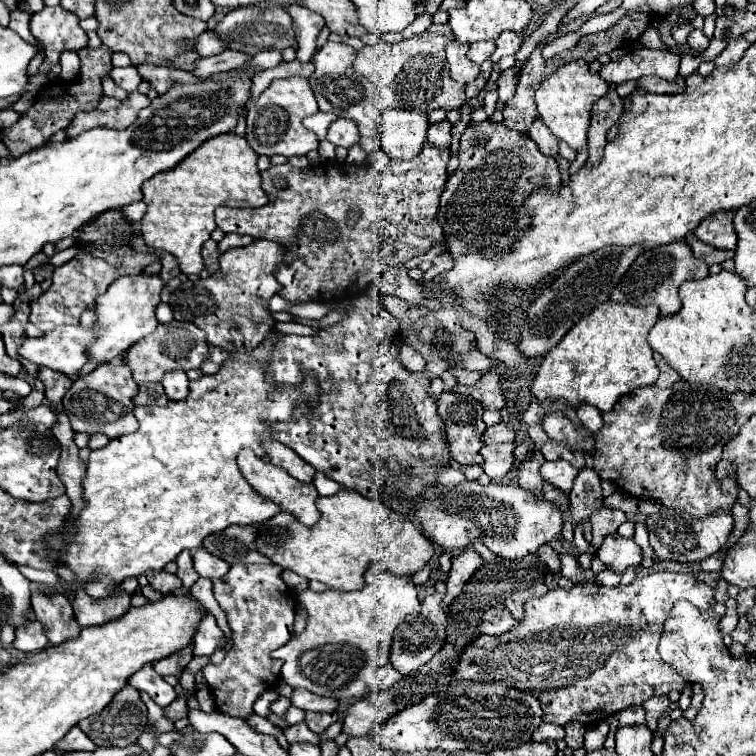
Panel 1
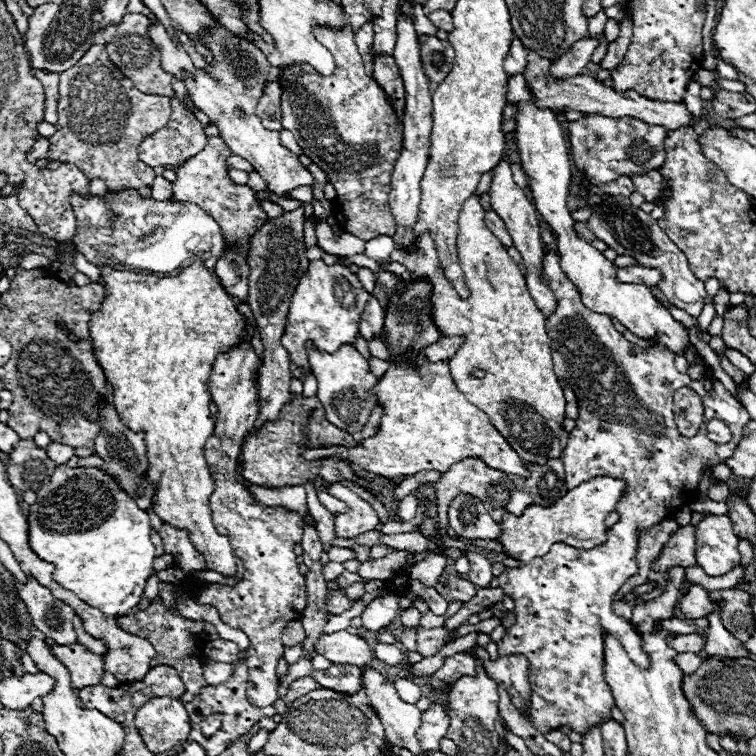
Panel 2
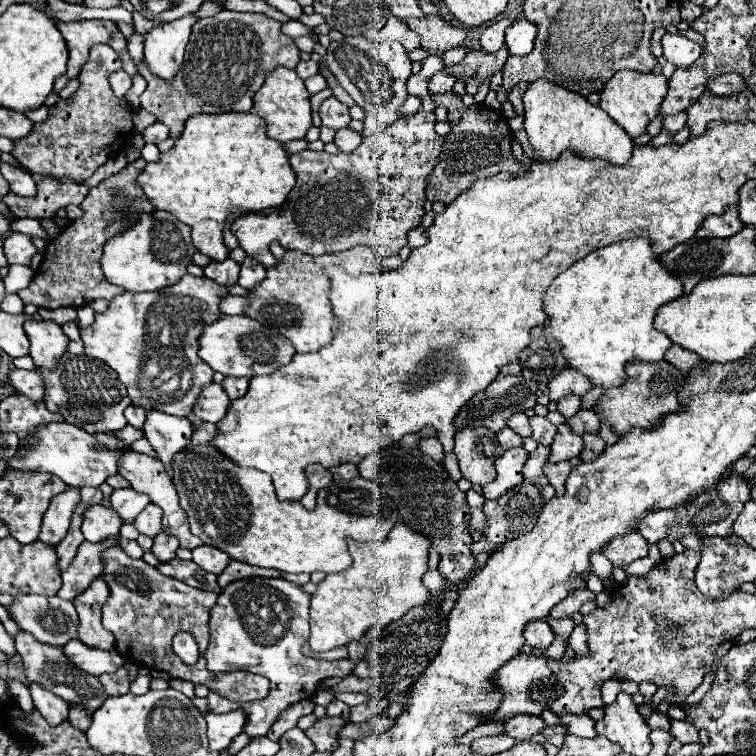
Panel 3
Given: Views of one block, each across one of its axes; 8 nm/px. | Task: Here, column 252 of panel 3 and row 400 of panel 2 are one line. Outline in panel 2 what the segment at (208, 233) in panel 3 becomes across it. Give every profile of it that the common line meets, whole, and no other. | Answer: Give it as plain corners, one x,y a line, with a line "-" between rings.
196,260
174,278
158,278
150,274
134,274
128,270
114,270
110,266
100,268
104,282
104,302
90,318
92,348
98,364
102,366
108,384
114,394
114,408
128,428
146,434
148,448
148,480
158,486
154,496
154,512
162,522
174,528
190,530
190,540
196,550
206,558
208,570
216,570
224,576
236,572
236,556
230,540
216,532
210,512
210,494
214,492
214,480
204,460
204,444
214,432
214,416
208,410
210,390
208,376
212,364
220,352
228,352
244,338
244,316
236,310
236,302
224,290
218,276
214,276
204,262

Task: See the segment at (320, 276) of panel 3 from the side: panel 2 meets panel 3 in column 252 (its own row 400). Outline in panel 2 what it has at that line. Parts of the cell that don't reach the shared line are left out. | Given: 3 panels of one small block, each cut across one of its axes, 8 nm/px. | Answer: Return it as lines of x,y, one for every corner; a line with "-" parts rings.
292,394
288,404
280,410
280,416
274,420
274,428
270,428
272,424
268,422
266,426
262,426
258,432
250,432
244,438
242,444
242,472
240,476
244,480
248,480
250,484
256,486
266,486
266,488
282,488
282,486
290,486
290,484
306,484
308,480
314,480
314,476
322,476
326,486
338,482
340,478
350,478
356,480
358,484
366,486
368,484
364,480
358,480
350,466
346,462
342,462
340,458
320,458
320,460
306,460
301,456
302,446
306,448
314,448
314,446
346,446
346,448
354,448
356,440
352,438
352,434
336,428
334,424
330,424
326,420
324,408
322,404
316,400
316,396
312,398
304,398
302,394

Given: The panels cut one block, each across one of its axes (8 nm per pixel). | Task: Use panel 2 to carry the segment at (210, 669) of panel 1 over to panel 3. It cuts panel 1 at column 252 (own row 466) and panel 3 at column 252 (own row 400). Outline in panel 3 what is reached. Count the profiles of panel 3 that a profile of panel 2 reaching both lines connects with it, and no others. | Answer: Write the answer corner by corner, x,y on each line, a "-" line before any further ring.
246,578
228,584
210,616
210,646
204,654
212,672
232,672
248,670
252,674
266,676
270,680
270,694
264,700
250,704
234,704
222,700
218,694
208,694
208,712
224,714
230,710
244,710
246,724
244,734
250,738
266,736
274,720
290,706
302,698
312,698
318,684
324,678
340,676
346,678
354,670
352,660
316,660
302,654
302,644
308,640
308,620
310,620
310,594
300,586
286,582
282,578

